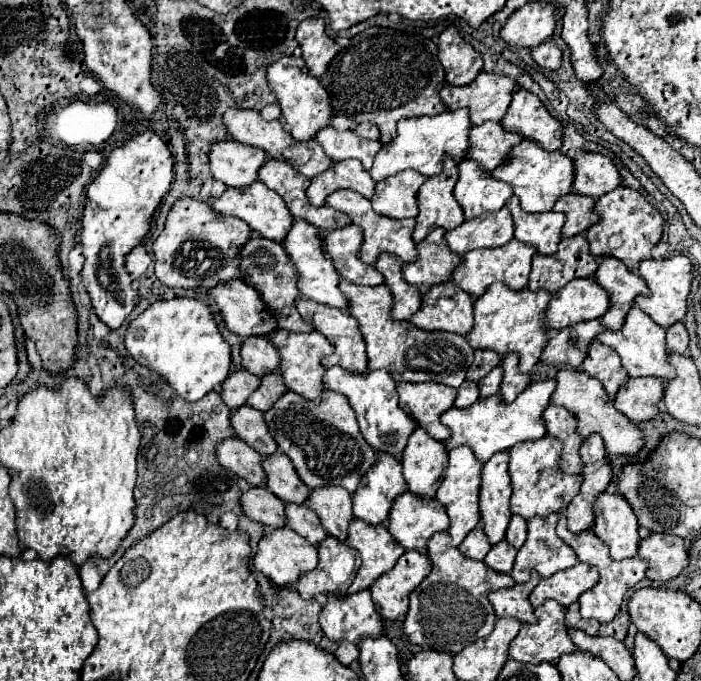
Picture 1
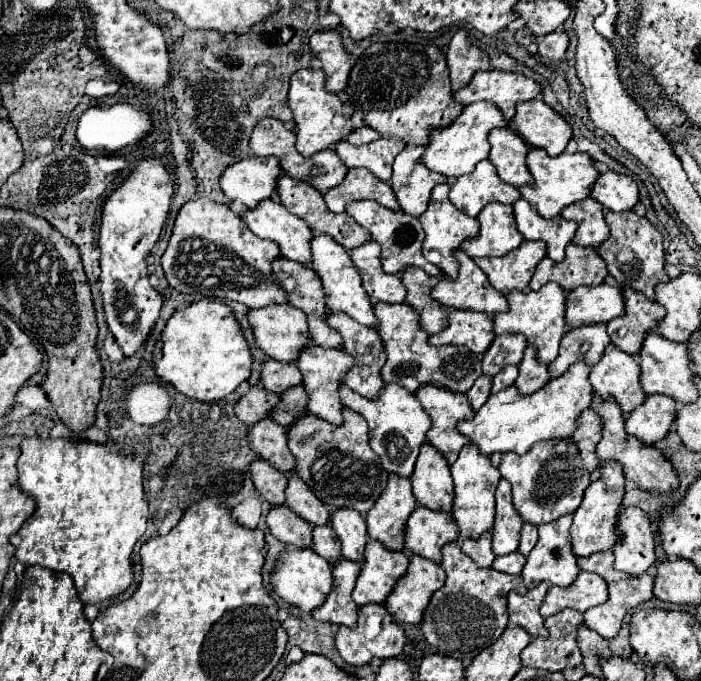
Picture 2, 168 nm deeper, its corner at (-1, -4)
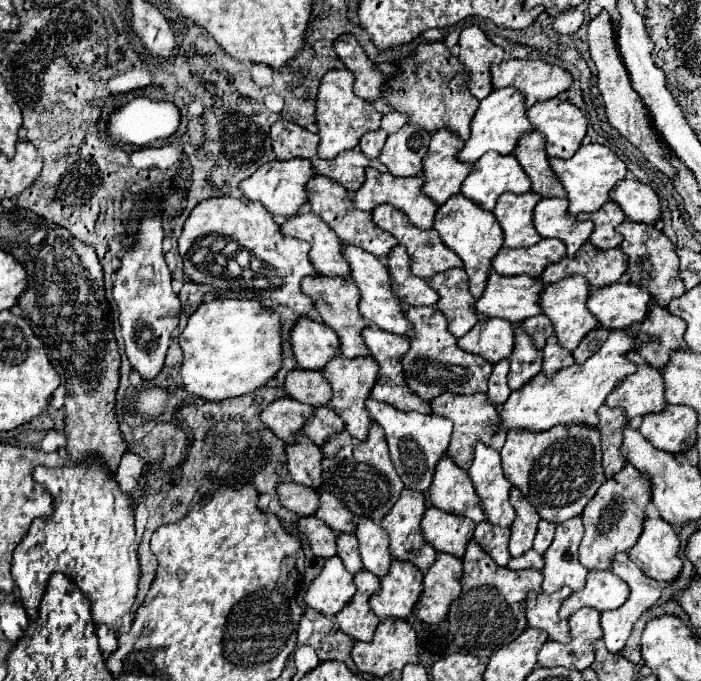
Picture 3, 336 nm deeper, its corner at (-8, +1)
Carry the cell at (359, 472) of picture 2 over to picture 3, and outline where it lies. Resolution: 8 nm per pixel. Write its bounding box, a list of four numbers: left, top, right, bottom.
[321,424,403,522]

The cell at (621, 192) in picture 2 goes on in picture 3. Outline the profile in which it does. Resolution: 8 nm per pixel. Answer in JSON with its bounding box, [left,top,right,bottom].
[611,180,661,224]

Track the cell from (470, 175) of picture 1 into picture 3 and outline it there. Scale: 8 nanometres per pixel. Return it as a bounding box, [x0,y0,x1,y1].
[461,152,531,210]

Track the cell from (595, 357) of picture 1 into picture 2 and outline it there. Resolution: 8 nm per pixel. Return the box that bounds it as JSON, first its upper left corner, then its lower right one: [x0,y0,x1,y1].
[590,345,646,413]

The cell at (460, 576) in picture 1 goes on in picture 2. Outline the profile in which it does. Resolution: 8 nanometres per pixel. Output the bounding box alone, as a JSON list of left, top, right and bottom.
[420,541,524,661]

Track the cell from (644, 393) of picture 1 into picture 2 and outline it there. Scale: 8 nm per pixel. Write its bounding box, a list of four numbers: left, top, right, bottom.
[626,395,678,445]

